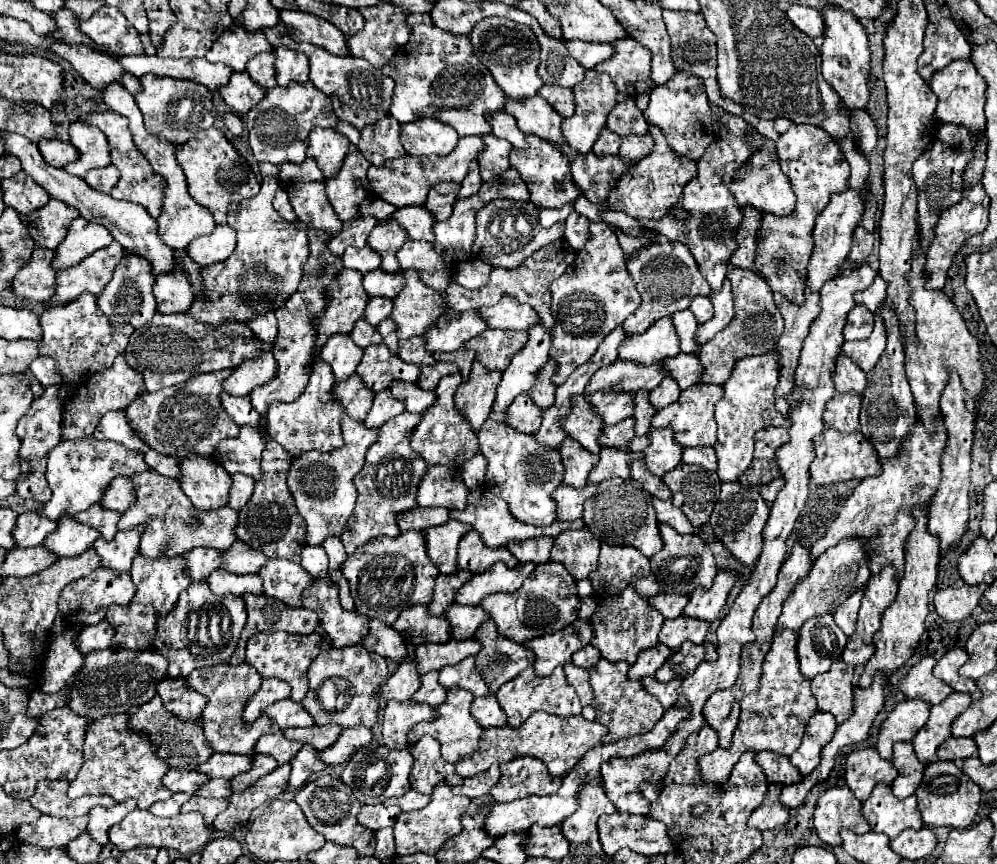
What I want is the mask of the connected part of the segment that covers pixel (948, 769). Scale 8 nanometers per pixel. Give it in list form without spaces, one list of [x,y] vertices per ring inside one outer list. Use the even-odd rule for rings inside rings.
[[[931,762],[925,768],[923,780],[915,790],[915,796],[917,808],[927,826],[949,826],[963,830],[973,822],[979,810],[981,788],[971,778],[967,778],[955,762]]]

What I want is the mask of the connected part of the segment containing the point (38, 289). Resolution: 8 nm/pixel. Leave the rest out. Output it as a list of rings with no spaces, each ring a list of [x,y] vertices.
[[[35,248],[31,264],[27,264],[27,268],[11,282],[11,290],[19,300],[47,302],[51,298],[51,292],[55,292],[55,272],[51,272],[49,266],[53,254],[53,250]]]

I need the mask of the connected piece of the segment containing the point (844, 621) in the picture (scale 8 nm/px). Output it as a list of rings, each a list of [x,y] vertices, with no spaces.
[[[857,590],[855,594],[851,594],[835,612],[835,622],[837,626],[847,634],[851,636],[851,632],[855,632],[855,624],[857,624],[857,610],[859,610],[859,604],[861,604],[861,590]]]

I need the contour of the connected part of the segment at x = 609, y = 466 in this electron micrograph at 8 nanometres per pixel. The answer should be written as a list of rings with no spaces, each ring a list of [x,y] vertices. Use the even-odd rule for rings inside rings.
[[[603,448],[599,456],[599,464],[589,472],[587,484],[599,484],[615,476],[629,478],[629,462],[633,460],[633,452],[615,452],[613,448]]]

